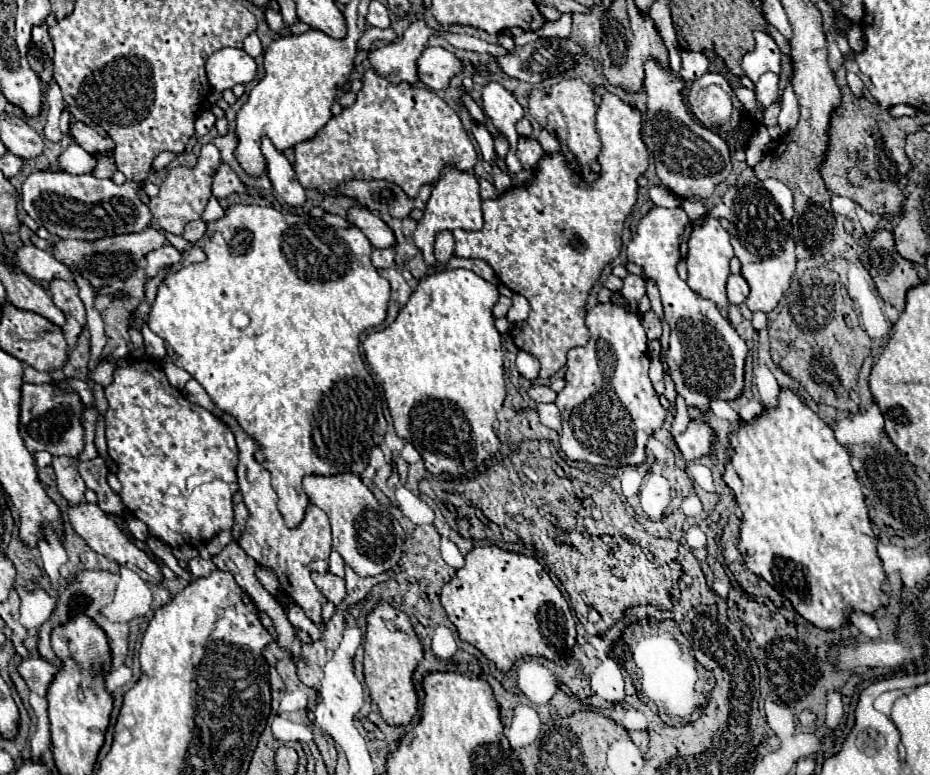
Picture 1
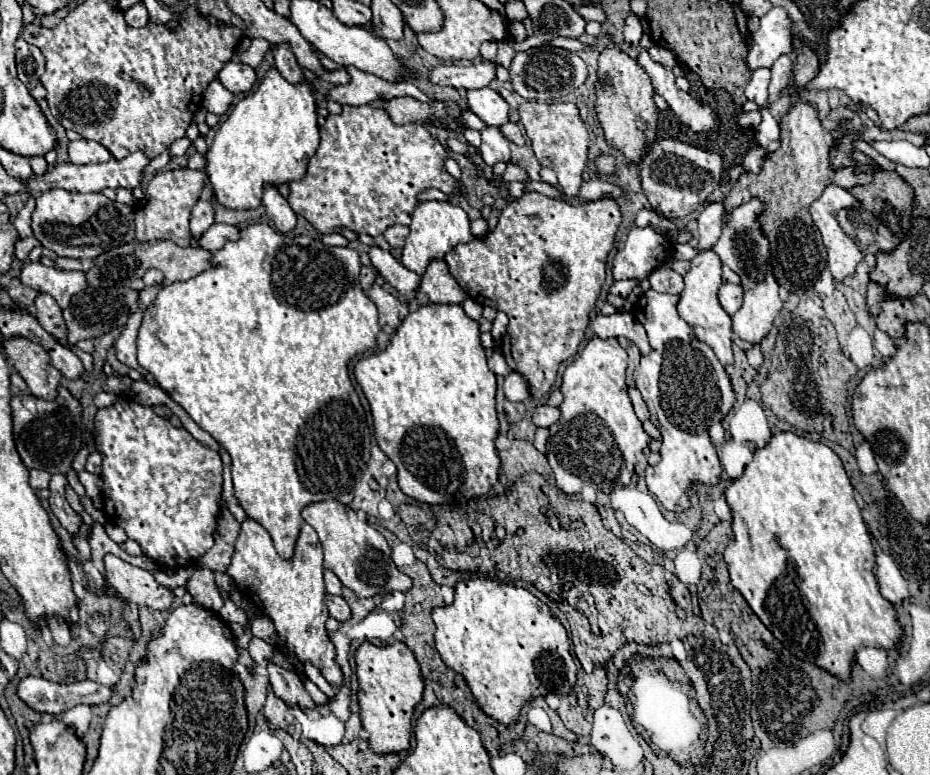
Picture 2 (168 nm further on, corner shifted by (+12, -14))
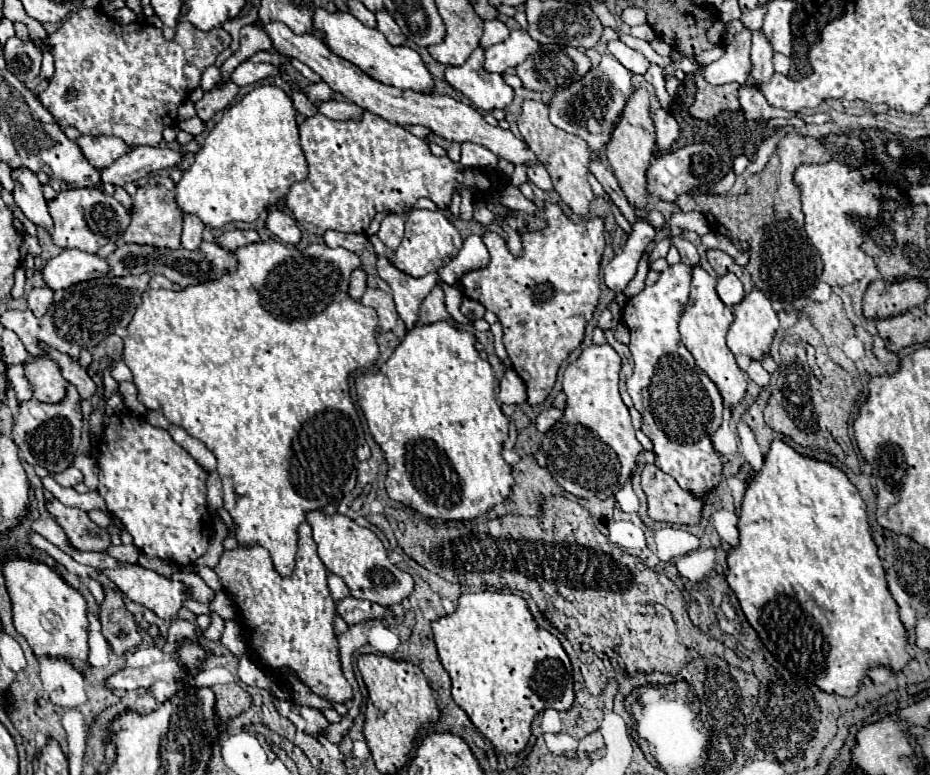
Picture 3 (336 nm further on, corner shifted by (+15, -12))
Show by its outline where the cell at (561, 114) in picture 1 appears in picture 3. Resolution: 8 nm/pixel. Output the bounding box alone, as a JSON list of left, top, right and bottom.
[517,100,593,218]

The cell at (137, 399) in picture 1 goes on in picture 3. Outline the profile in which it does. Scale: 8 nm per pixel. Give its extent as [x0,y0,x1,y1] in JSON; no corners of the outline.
[97,414,211,566]

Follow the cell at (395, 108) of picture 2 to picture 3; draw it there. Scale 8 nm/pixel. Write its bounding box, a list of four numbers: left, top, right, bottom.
[265,24,539,166]

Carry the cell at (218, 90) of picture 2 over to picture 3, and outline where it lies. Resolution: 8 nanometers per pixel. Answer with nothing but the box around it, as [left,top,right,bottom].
[201,66,221,92]

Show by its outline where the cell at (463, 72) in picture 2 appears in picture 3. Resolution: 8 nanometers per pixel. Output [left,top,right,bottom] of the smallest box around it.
[485,30,539,74]

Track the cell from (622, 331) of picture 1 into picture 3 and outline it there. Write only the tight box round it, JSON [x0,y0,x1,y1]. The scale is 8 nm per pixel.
[541,344,643,500]

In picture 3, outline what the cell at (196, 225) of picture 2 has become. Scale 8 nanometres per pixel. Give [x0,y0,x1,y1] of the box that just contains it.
[181,216,203,250]

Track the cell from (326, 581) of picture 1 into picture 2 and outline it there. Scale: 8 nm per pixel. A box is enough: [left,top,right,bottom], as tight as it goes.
[326,594,350,622]

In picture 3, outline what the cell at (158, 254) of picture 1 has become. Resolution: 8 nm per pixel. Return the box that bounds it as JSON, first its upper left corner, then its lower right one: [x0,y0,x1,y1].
[149,274,181,290]

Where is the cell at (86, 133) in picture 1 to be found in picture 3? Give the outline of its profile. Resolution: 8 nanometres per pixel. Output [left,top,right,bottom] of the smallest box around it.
[77,136,133,170]

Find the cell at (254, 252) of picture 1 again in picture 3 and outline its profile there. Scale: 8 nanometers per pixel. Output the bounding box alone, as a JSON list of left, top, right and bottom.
[123,242,379,578]

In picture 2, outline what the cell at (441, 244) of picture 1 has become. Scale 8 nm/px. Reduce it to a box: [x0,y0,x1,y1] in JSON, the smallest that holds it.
[416,260,468,304]

